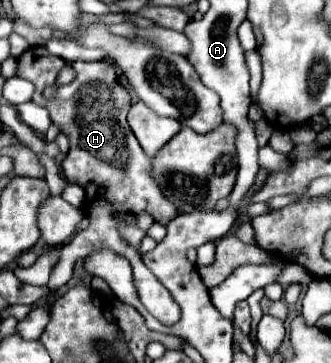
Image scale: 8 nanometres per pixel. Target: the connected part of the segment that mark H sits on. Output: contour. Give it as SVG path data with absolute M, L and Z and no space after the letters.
M30 47L26 53L20 55L18 63L20 63L18 77L28 79L36 85L32 101L48 109L52 123L56 123L70 141L70 151L60 167L62 167L62 175L70 183L80 185L84 189L86 199L84 199L82 211L90 221L86 229L78 231L68 243L62 245L60 259L50 273L48 287L58 289L60 285L64 285L72 277L72 267L80 257L86 257L92 251L106 247L126 257L132 263L136 289L144 307L160 323L174 325L180 319L178 303L174 303L174 299L158 283L158 279L150 271L146 271L146 265L142 263L140 253L136 253L134 247L120 235L122 215L138 217L140 213L148 213L154 217L156 223L168 225L178 215L178 209L174 203L170 203L170 199L164 197L162 185L152 175L152 159L142 151L140 143L136 141L134 133L126 123L126 115L132 101L128 91L116 81L114 67L106 61L96 61L96 63L78 61L74 63L74 71L76 71L74 81L58 87L58 99L46 101L42 97L42 89L46 85L56 83L56 77L66 63L50 55L44 47Z

